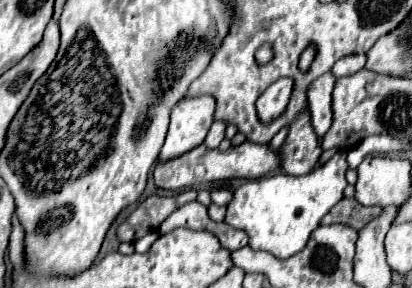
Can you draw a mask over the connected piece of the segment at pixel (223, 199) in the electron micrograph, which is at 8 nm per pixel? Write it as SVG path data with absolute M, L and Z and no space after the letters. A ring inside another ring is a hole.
M212 189L212 203L214 205L228 205L232 201L230 189Z

